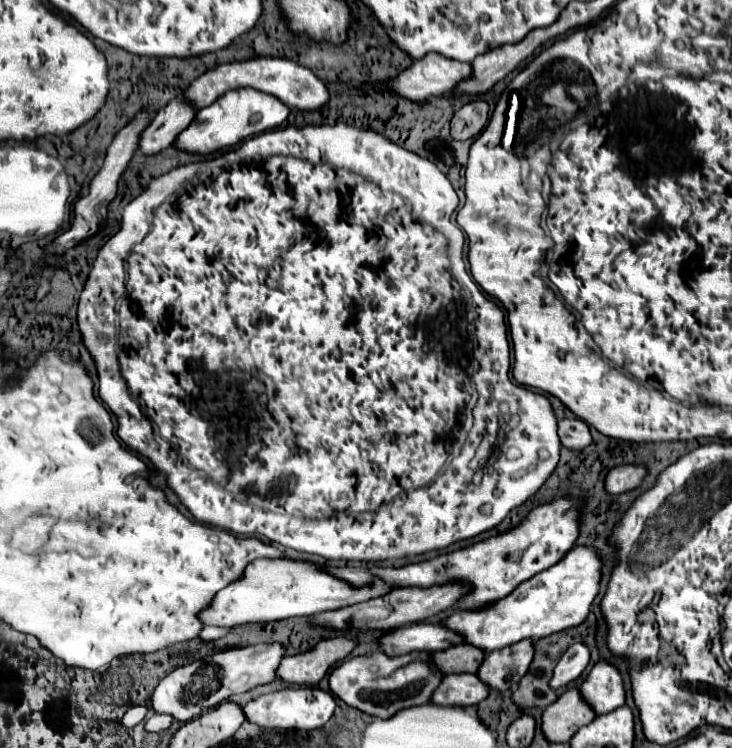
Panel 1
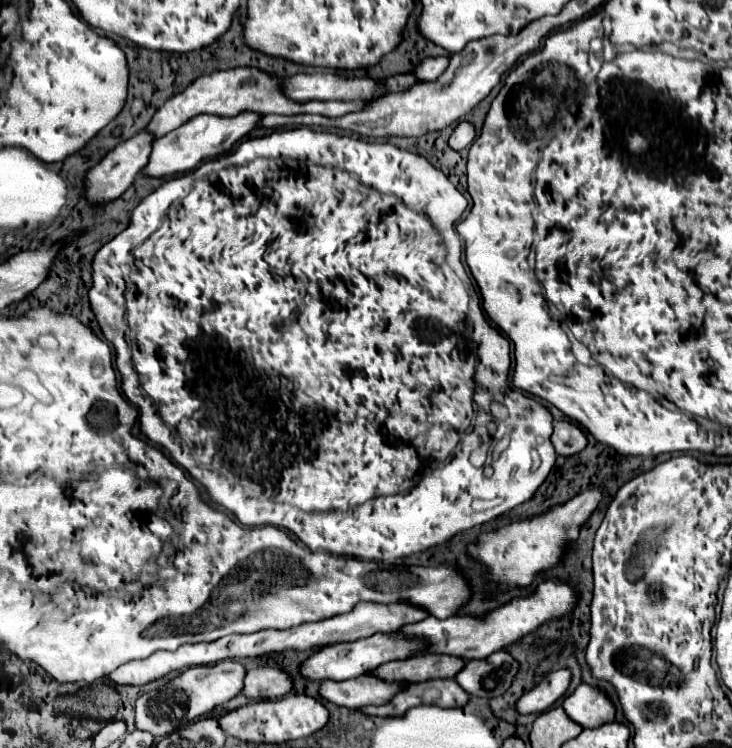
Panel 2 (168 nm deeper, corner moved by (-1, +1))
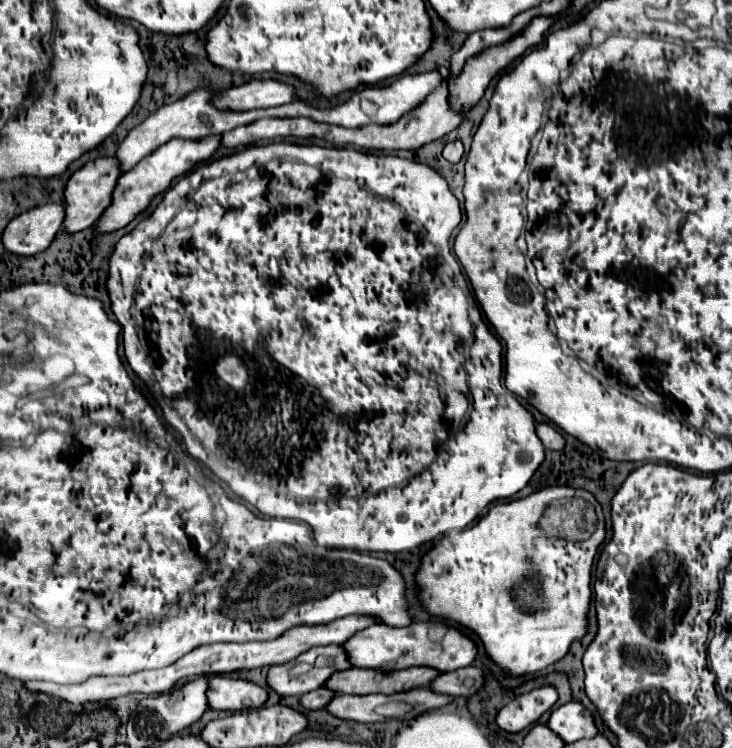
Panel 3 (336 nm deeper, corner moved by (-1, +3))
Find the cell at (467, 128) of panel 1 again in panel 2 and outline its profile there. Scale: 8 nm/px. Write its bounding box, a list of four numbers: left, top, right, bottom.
[450,121,476,151]

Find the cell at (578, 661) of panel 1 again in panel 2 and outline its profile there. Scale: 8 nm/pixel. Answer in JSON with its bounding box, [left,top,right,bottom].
[518,669,572,713]

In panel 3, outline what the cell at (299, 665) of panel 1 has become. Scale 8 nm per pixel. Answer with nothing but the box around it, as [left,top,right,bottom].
[206,677,268,711]

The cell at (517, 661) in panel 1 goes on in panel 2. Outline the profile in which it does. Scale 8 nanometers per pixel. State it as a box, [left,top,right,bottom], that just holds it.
[456,651,518,699]

